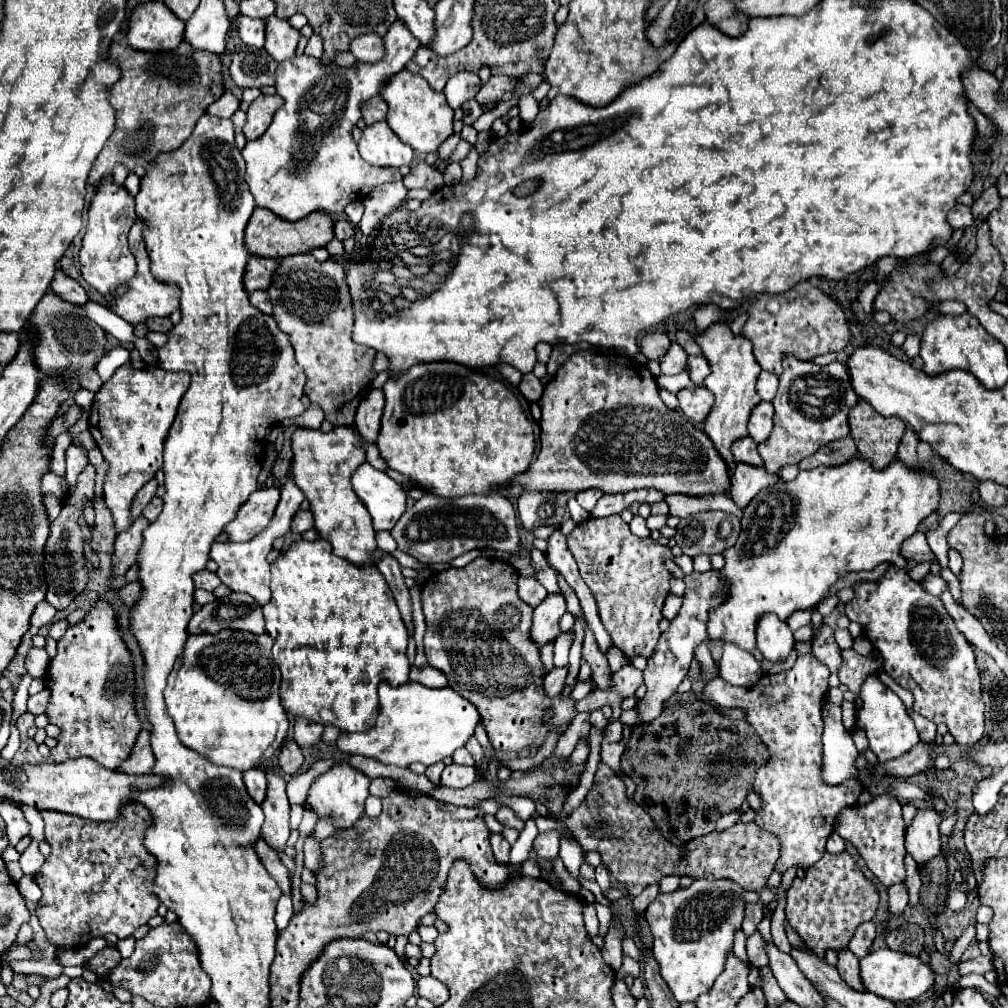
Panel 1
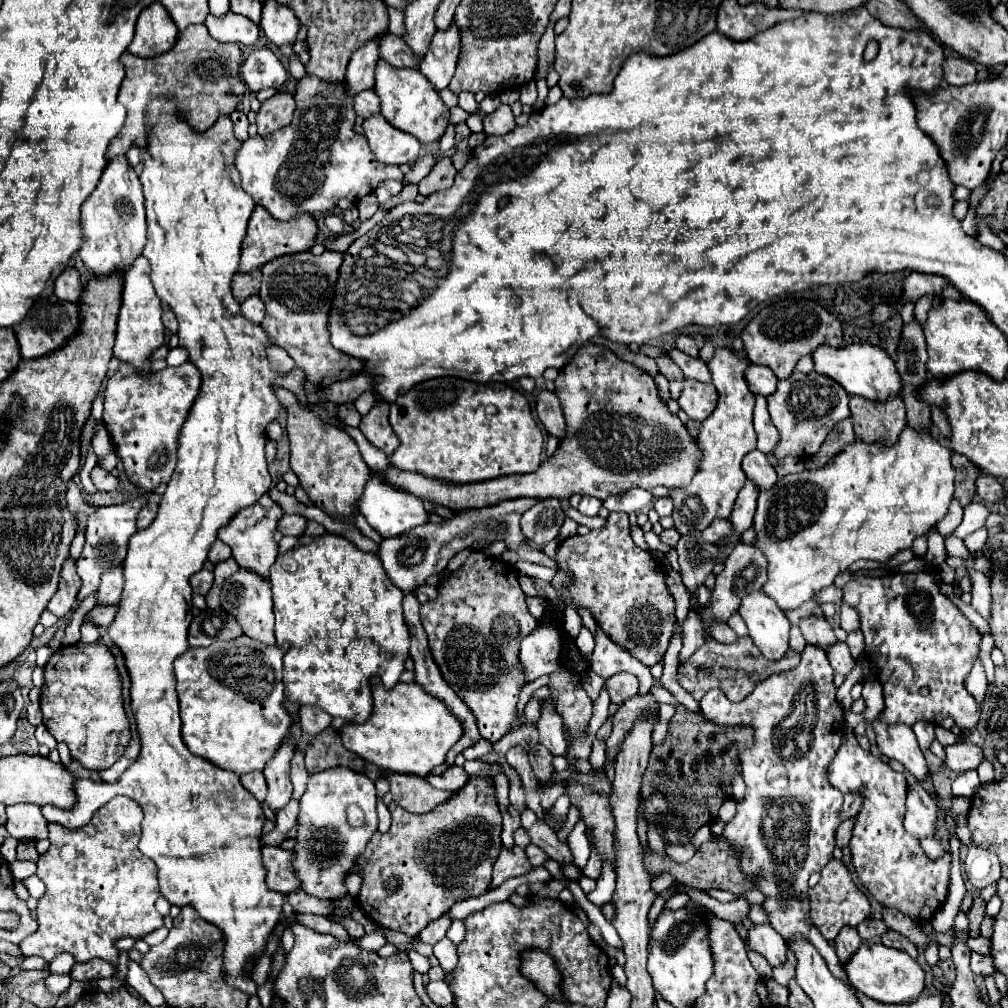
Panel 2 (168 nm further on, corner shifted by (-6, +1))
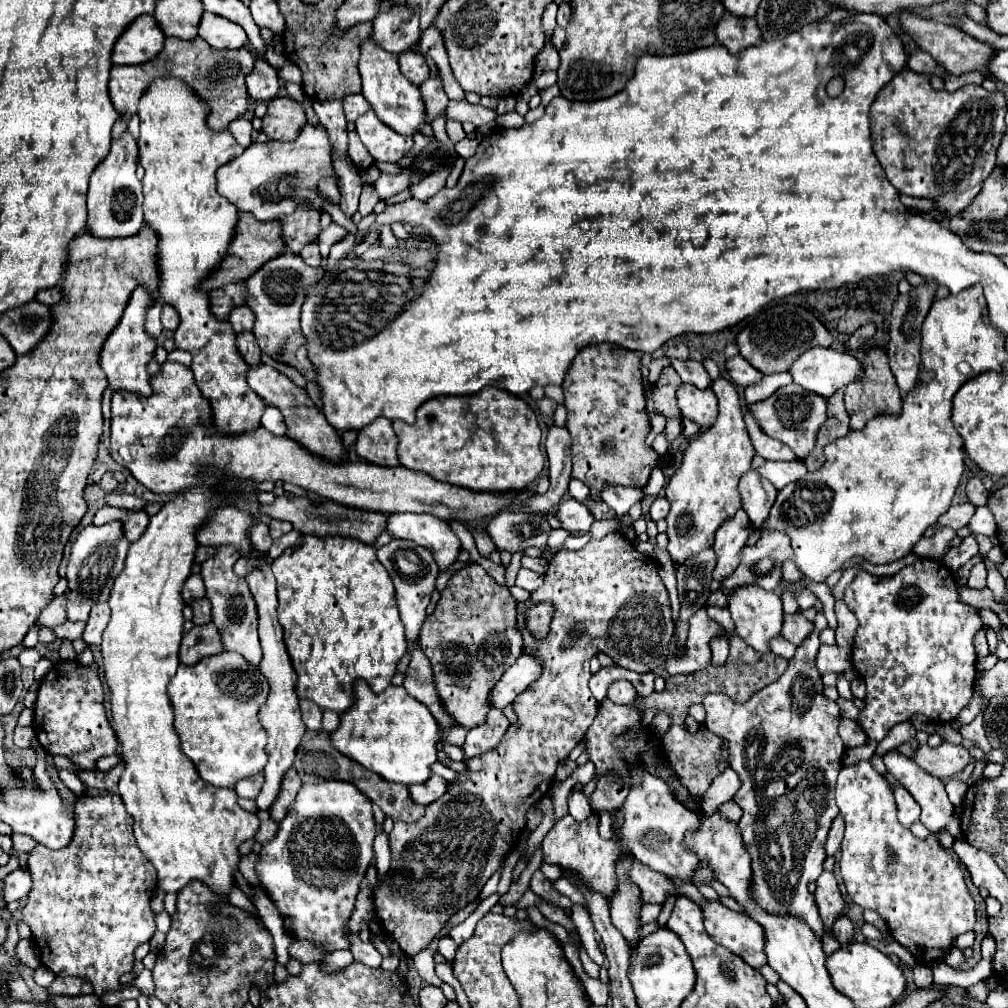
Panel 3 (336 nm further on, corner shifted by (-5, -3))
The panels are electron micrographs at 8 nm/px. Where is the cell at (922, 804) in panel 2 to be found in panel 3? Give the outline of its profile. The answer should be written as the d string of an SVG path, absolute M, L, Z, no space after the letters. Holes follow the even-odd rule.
M900 784L894 786L894 798L896 798L896 806L898 806L898 820L900 820L900 824L910 828L920 818L920 806L912 800L912 796Z

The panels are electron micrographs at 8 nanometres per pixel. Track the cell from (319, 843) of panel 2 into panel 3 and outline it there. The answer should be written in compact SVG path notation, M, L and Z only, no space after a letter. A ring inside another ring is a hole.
M326 780L316 784L304 784L300 788L296 800L288 808L286 818L278 824L276 836L262 844L256 862L258 884L278 908L284 920L284 930L288 934L292 934L296 940L306 938L326 952L350 948L348 920L354 910L360 882L374 856L372 850L374 836L376 836L376 824L374 824L372 804L354 784Z

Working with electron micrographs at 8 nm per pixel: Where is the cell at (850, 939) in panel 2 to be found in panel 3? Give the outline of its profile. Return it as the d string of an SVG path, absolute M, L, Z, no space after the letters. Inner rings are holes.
M844 914L844 916L840 916L840 918L836 920L836 924L832 924L832 932L834 932L836 940L844 946L844 944L848 944L848 942L850 942L852 932L854 932L854 926L852 926L850 918Z

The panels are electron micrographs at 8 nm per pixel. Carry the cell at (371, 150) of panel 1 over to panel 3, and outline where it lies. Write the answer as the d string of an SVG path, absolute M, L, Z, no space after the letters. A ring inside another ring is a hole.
M372 110L356 120L356 132L370 156L380 162L398 162L414 144L412 136L392 132L392 128L382 124Z

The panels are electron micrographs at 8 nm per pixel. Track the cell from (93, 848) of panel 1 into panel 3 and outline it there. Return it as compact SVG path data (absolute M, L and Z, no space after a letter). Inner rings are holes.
M82 796L76 802L76 836L68 848L50 850L38 844L28 854L28 872L34 880L22 920L30 926L40 948L40 960L56 976L78 976L94 986L96 996L122 990L120 976L132 972L134 950L156 932L150 896L156 888L156 868L140 852L132 836L132 816L128 816L120 796Z

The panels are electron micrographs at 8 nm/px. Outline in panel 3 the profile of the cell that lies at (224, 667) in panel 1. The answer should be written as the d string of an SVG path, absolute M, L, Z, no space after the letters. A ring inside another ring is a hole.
M222 652L216 656L208 656L194 666L178 666L176 676L168 684L168 696L174 708L174 728L180 740L180 750L186 754L196 766L200 778L218 788L234 788L238 780L260 774L266 766L266 732L260 728L258 710L264 706L270 688L266 678L246 664L246 660L236 652Z

